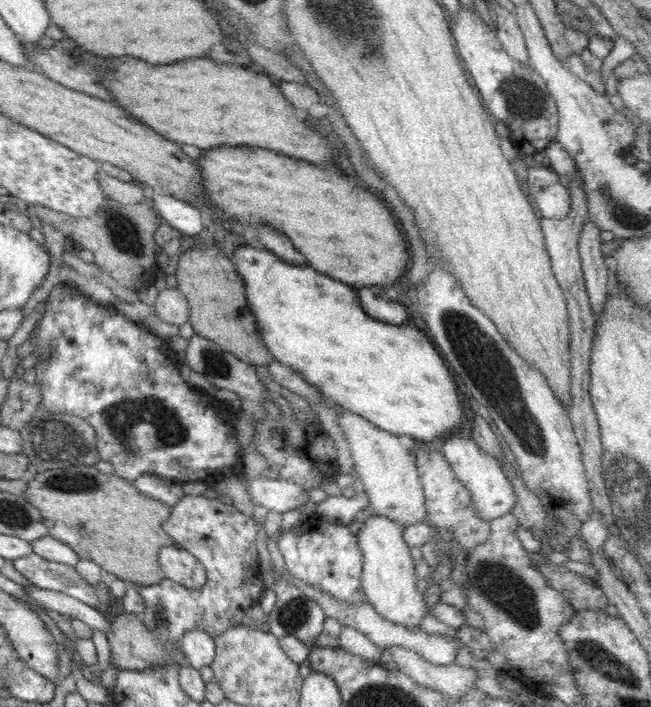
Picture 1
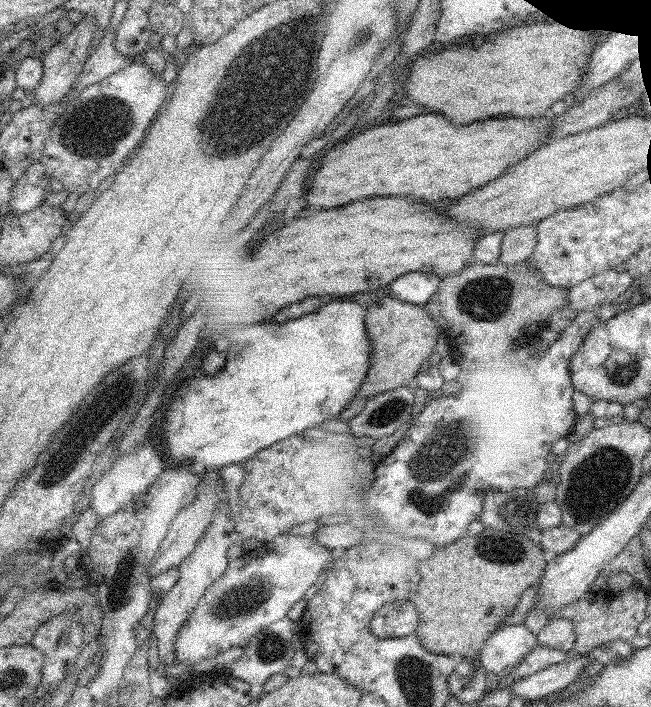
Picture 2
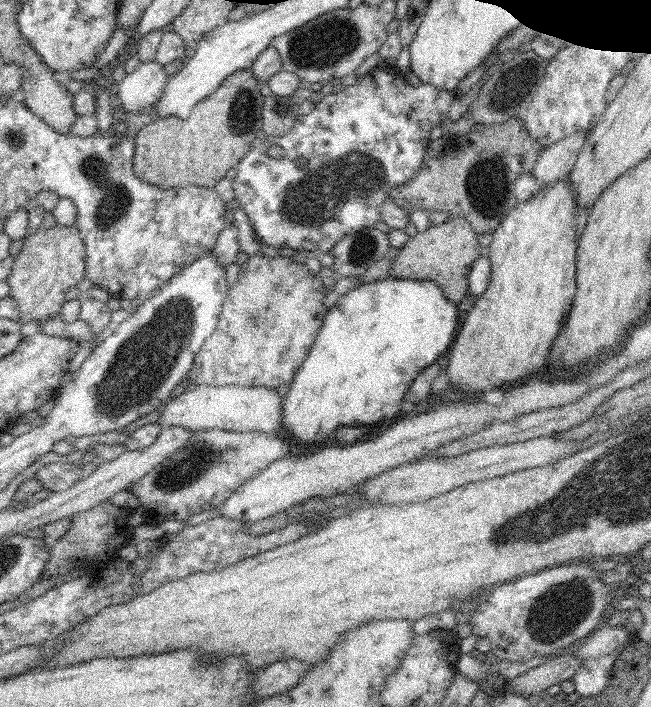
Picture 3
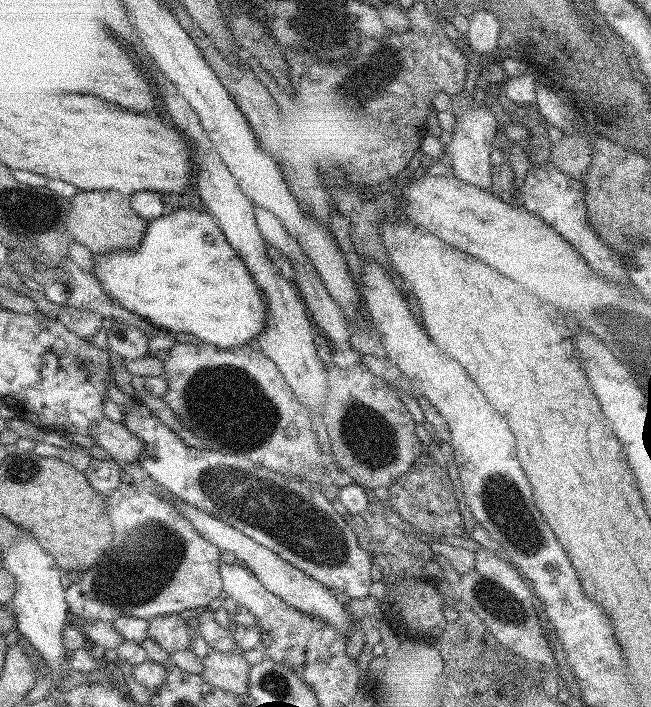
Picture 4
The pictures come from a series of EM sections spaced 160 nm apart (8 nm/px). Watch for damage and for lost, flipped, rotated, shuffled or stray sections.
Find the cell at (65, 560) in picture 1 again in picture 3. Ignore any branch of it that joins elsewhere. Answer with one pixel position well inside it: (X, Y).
(138, 91)

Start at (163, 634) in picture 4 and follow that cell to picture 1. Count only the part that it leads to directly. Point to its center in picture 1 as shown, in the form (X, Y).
(250, 668)

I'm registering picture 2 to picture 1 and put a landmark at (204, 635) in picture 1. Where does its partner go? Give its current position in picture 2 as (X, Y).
(365, 683)

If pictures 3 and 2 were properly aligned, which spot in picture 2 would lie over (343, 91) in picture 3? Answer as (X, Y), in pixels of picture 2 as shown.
(553, 459)

